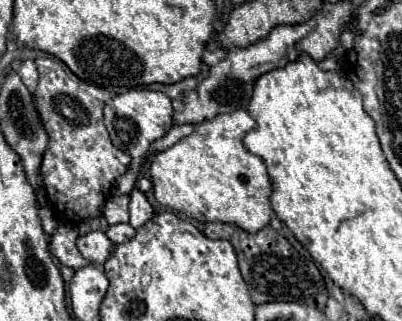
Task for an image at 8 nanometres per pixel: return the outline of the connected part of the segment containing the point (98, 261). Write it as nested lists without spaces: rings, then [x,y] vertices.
[[[90,231],[78,237],[76,247],[82,253],[82,257],[92,261],[94,265],[102,265],[112,251],[112,241],[102,231]]]

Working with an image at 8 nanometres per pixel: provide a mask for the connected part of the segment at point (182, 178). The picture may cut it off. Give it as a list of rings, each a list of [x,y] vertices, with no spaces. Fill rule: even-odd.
[[[232,111],[226,115],[218,115],[212,121],[204,121],[194,127],[194,131],[186,137],[182,137],[176,145],[170,149],[156,153],[150,159],[150,177],[154,185],[154,197],[160,205],[170,207],[178,213],[184,213],[186,217],[192,217],[200,223],[210,221],[222,221],[222,223],[236,223],[240,229],[248,233],[258,233],[262,227],[266,227],[274,215],[270,207],[270,181],[264,163],[260,157],[248,153],[242,145],[242,137],[246,131],[256,127],[256,121],[244,111]]]

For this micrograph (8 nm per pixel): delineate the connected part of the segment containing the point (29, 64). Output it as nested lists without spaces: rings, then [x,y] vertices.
[[[24,61],[18,75],[22,77],[22,83],[28,87],[30,93],[36,91],[36,85],[38,85],[38,69],[36,69],[36,63],[34,61]]]

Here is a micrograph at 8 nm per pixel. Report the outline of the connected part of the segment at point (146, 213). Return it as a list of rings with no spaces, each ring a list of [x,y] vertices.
[[[134,187],[132,193],[130,193],[130,225],[132,225],[134,229],[138,229],[138,227],[142,227],[146,221],[150,221],[152,215],[154,215],[154,209],[152,209],[152,205],[148,203],[146,195],[140,193],[140,191]]]

